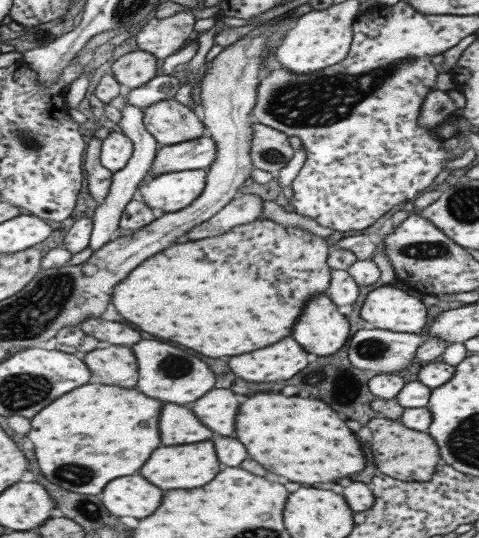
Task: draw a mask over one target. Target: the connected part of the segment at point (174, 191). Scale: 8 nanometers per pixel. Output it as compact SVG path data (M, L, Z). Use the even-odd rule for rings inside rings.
M205 169L167 172L155 176L139 189L149 207L160 213L178 212L194 204L204 193L207 175Z

